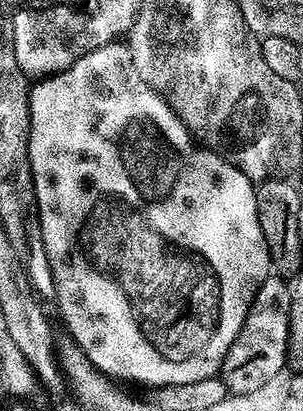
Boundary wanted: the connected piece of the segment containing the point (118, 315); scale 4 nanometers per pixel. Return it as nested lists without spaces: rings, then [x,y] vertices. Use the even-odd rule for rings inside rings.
[[[115,41],[103,47],[97,47],[94,51],[90,51],[84,57],[77,59],[68,70],[61,71],[59,75],[42,78],[30,87],[30,140],[28,141],[28,157],[30,158],[30,168],[32,169],[32,177],[34,178],[34,192],[38,198],[38,216],[40,217],[40,225],[42,226],[42,240],[44,241],[44,249],[48,253],[48,261],[50,262],[52,277],[54,278],[53,298],[55,300],[58,299],[58,311],[62,314],[63,321],[66,322],[67,329],[65,330],[74,343],[84,351],[96,369],[118,381],[132,379],[136,383],[147,383],[147,388],[150,389],[163,387],[164,385],[188,385],[188,381],[204,381],[205,379],[215,378],[219,374],[222,358],[228,353],[232,341],[236,341],[236,337],[246,320],[246,315],[250,312],[258,286],[271,274],[270,250],[264,241],[264,233],[260,229],[255,184],[244,172],[238,167],[233,167],[231,163],[223,159],[217,152],[209,150],[195,142],[190,131],[176,117],[173,109],[156,92],[150,89],[140,77],[140,73],[136,73],[136,69],[130,64],[131,61],[132,53],[129,46],[125,42]]]

